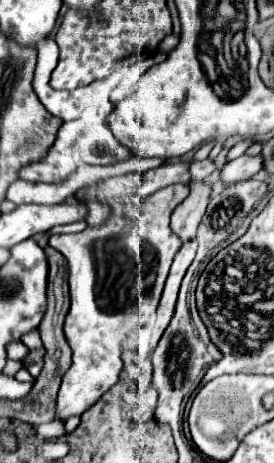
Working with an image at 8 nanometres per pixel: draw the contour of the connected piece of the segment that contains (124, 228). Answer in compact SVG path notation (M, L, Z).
M177 184L159 190L157 194L145 200L139 198L131 200L131 196L105 198L101 202L111 208L111 216L101 226L87 228L79 234L61 234L49 238L49 246L59 250L67 258L69 288L71 288L71 308L65 318L65 336L73 350L73 364L63 376L57 394L57 410L55 410L57 420L65 422L71 416L81 416L119 380L119 372L123 366L121 344L127 340L131 332L147 324L155 314L165 278L169 274L169 266L173 262L173 256L181 248L181 238L173 234L169 226L169 218L175 206L181 204L187 196L189 196L189 186Z

